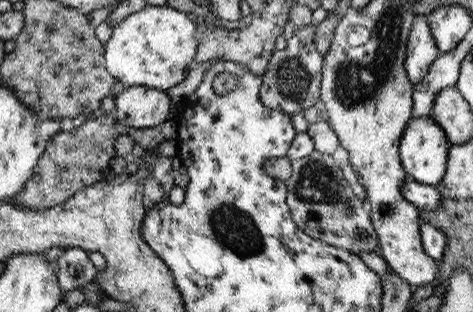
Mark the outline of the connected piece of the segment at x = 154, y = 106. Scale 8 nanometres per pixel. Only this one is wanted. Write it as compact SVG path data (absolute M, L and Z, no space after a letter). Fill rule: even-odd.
M144 86L125 88L115 97L113 122L132 128L152 128L168 119L171 100L167 91Z

